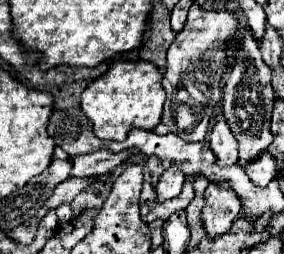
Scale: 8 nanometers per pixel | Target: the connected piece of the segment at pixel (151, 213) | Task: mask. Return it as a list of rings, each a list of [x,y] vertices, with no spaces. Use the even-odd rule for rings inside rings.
[[[146,174],[144,186],[142,186],[142,196],[140,196],[140,216],[144,218],[146,224],[150,224],[152,220],[158,220],[158,218],[166,220],[172,212],[186,208],[192,198],[194,198],[194,182],[188,178],[184,188],[182,188],[182,194],[178,198],[172,198],[170,202],[164,202],[164,204],[158,204],[154,186],[150,184],[150,176]]]

